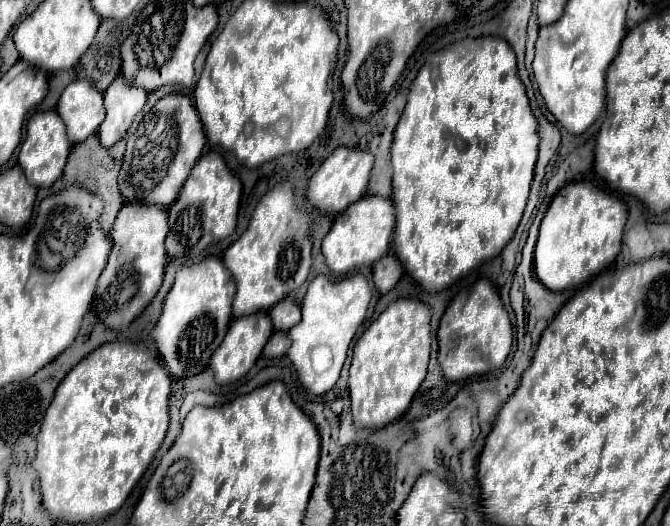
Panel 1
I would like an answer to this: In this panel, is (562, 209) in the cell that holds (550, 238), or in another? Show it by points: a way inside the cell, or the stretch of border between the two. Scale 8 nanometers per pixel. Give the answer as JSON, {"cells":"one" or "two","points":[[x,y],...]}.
{"cells":"one","points":[[555,224]]}

